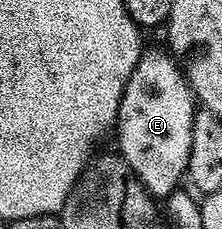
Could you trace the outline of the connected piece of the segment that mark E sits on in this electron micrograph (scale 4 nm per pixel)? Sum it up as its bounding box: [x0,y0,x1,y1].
[115,54,199,201]

